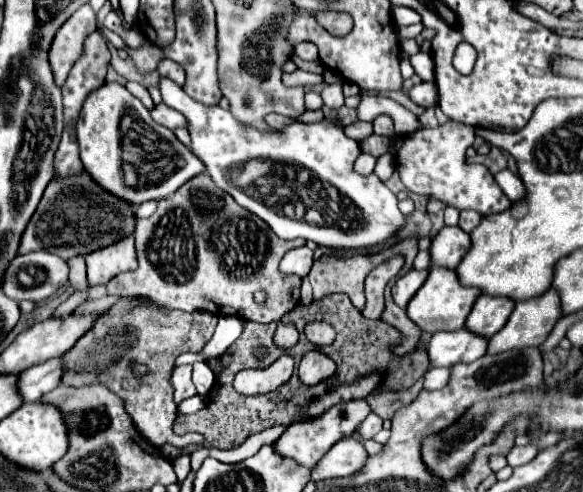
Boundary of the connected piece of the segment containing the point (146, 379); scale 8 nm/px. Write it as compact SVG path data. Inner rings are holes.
M121 297L107 313L103 313L93 329L85 333L71 351L63 355L65 359L65 375L63 383L67 385L91 385L105 383L111 391L115 391L123 403L127 413L131 415L135 427L143 433L147 441L155 447L169 443L179 449L188 445L200 444L204 437L198 433L188 433L180 437L173 433L171 425L175 421L175 403L173 403L173 385L171 373L175 367L175 359L181 353L201 353L207 341L211 339L217 325L217 317L209 313L179 313L179 311L163 311L153 301L135 301L129 297ZM131 363L145 363L149 373L137 377L131 369Z

